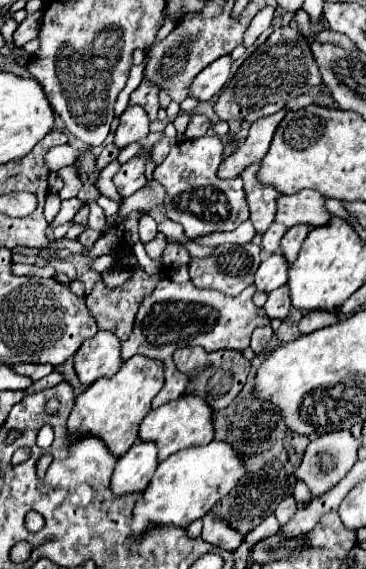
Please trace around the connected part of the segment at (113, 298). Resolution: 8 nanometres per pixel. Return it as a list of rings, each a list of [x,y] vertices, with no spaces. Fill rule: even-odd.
[[[141,267],[131,269],[131,273],[133,273],[133,277],[127,283],[123,283],[121,287],[117,287],[117,289],[107,289],[105,283],[99,281],[95,285],[95,289],[91,291],[91,295],[87,295],[87,299],[85,299],[85,303],[89,305],[89,311],[93,313],[93,319],[97,321],[99,329],[115,333],[121,341],[127,341],[127,337],[129,337],[129,333],[133,329],[133,317],[135,317],[135,313],[139,309],[139,301],[147,293],[151,293],[155,289],[155,285],[161,281],[161,275],[147,275],[147,273],[141,271]]]

